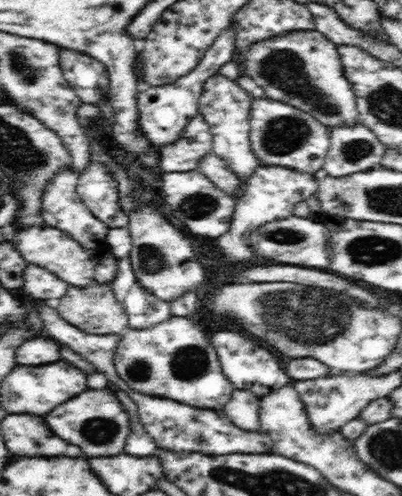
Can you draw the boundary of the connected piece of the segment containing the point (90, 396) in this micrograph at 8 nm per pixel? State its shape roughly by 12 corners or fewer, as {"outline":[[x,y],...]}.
{"outline":[[107,388],[46,413],[86,457],[122,454],[129,417]]}

